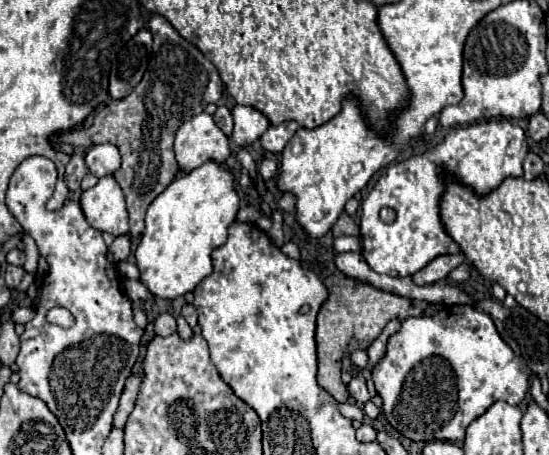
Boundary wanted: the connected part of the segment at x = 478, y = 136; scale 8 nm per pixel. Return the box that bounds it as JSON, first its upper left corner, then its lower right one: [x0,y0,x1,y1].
[361,118,527,276]

